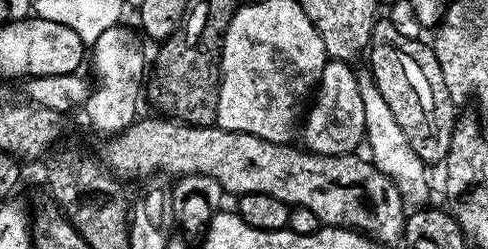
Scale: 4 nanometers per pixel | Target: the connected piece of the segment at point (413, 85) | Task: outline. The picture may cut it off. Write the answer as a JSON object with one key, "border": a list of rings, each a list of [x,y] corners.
{"border":[[[387,18],[378,19],[372,28],[371,43],[367,49],[371,75],[376,81],[395,121],[402,127],[409,144],[426,166],[440,165],[451,150],[453,126],[459,116],[443,82],[439,60],[424,39],[405,38]]]}

